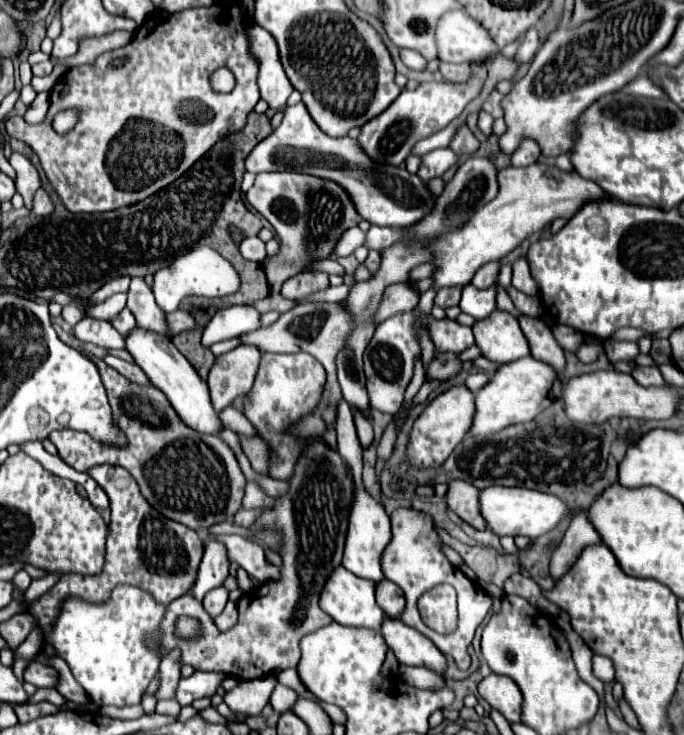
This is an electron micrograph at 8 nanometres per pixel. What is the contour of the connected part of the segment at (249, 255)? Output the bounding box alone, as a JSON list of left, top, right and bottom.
[240,237,266,263]

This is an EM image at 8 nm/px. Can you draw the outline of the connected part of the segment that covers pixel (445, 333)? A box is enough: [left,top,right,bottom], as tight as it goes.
[428,317,476,353]

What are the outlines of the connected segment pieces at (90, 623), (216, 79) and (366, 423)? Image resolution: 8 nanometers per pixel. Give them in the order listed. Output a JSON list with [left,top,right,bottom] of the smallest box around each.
[[46,585,166,707],[212,69,232,91],[352,407,374,447]]

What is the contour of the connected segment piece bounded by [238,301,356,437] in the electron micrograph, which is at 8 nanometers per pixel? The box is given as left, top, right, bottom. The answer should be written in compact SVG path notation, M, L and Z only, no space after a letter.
M322 301L322 303L302 303L296 305L294 309L286 311L280 315L280 319L276 323L272 323L270 327L262 327L250 333L240 335L238 339L242 341L242 345L254 345L258 347L262 353L298 353L298 351L306 351L310 355L314 355L326 369L326 385L320 397L320 403L314 411L310 411L308 415L304 415L302 419L296 421L296 425L292 423L288 427L290 435L294 437L312 437L312 435L320 435L328 431L328 423L322 419L322 413L328 407L338 407L338 403L344 399L338 379L336 379L336 355L346 347L352 331L354 331L356 323L354 317L350 315L350 311L346 309L346 305L342 305L342 301Z

